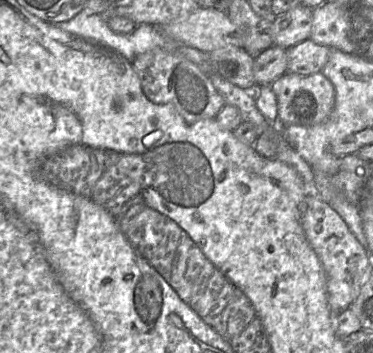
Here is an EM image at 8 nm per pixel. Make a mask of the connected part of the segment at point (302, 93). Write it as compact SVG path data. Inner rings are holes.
M286 72L270 85L277 98L278 124L280 126L315 126L331 114L335 103L335 89L322 72L298 75Z

